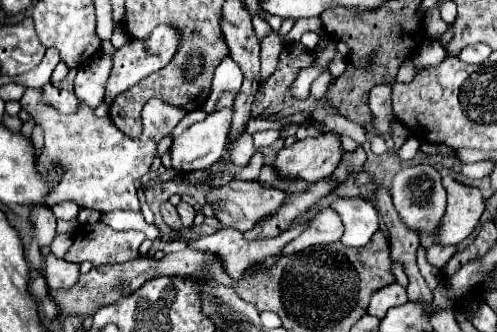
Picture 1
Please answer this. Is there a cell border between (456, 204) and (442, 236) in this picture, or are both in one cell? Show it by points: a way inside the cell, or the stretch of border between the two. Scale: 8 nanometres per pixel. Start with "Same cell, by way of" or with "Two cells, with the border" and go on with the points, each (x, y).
Same cell, by way of (451, 221)

